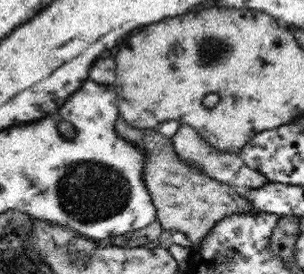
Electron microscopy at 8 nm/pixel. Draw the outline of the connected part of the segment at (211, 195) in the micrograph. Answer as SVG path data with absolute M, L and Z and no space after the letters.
M118 114L116 130L122 140L131 142L145 154L143 179L151 194L160 225L163 229L177 230L186 235L194 251L220 220L232 214L262 214L261 211L254 209L254 205L249 200L236 193L232 186L222 184L206 176L199 168L184 162L176 154L171 137L162 135L158 128L130 126Z

